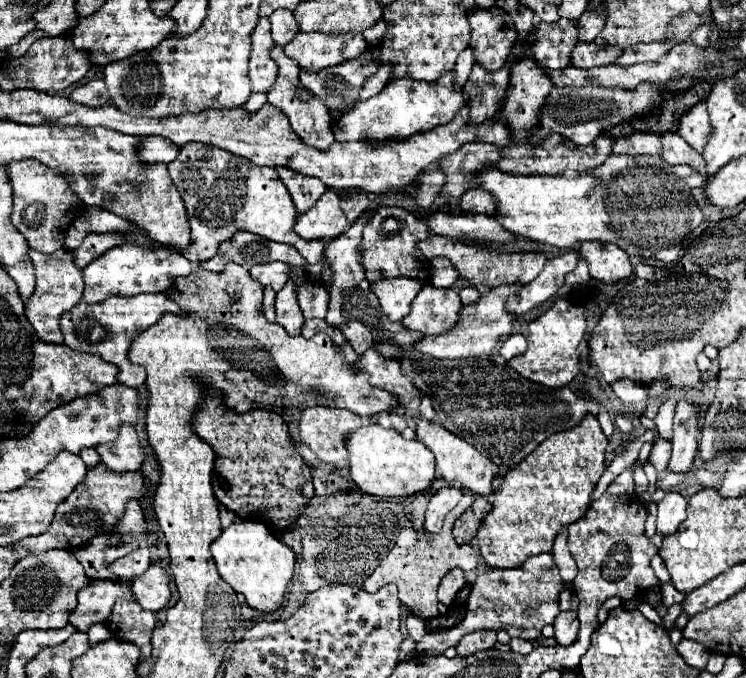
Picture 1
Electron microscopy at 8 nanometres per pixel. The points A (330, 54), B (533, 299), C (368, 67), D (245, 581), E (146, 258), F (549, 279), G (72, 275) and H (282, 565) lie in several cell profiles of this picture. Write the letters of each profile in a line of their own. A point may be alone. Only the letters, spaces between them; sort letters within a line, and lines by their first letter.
A
B F
C
D H
E
G

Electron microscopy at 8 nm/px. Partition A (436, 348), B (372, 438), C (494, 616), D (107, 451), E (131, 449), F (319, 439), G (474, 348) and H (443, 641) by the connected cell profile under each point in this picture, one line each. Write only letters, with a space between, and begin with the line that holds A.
A G
B
C H
D E
F

